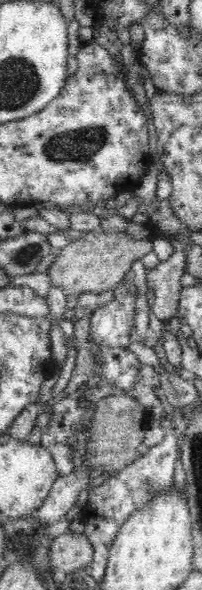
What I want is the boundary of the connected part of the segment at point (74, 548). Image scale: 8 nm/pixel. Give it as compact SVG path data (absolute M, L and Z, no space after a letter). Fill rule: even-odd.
M68 531L55 537L49 546L50 571L52 574L57 571L63 571L65 574L69 574L76 570L84 569L93 562L93 554L95 554L95 547L87 539L85 532Z

